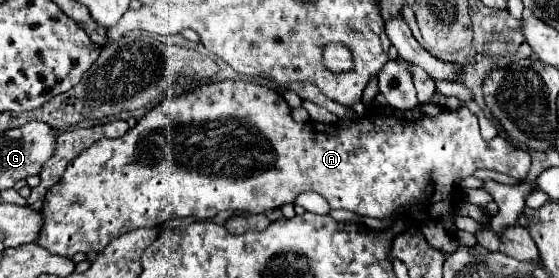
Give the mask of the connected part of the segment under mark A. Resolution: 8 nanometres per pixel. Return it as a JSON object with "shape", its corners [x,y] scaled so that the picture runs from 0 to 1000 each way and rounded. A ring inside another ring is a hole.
{"shape":[[[408,284],[408,291],[386,291],[376,306],[365,306],[361,320],[347,320],[336,342],[326,349],[308,349],[297,356],[293,371],[286,371],[283,385],[275,385],[272,399],[265,399],[240,464],[229,464],[222,493],[208,493],[208,500],[182,500],[175,514],[168,514],[165,529],[150,536],[122,601],[118,601],[118,629],[107,644],[107,658],[100,658],[79,709],[79,737],[75,737],[75,817],[68,838],[64,874],[79,896],[86,896],[97,917],[111,917],[111,924],[132,924],[136,910],[161,910],[161,903],[182,903],[197,867],[211,860],[215,845],[250,824],[250,817],[283,817],[290,802],[297,802],[301,788],[311,781],[347,781],[354,795],[361,788],[376,788],[394,759],[426,759],[426,766],[476,766],[487,752],[497,752],[512,730],[526,730],[530,701],[544,694],[544,687],[565,687],[572,694],[594,752],[623,752],[630,766],[640,766],[648,781],[669,781],[669,788],[687,788],[694,773],[701,773],[705,759],[723,759],[728,777],[735,777],[737,795],[744,802],[762,802],[762,795],[780,795],[787,788],[819,716],[819,680],[812,673],[812,651],[819,637],[837,637],[844,629],[852,608],[877,608],[877,615],[891,615],[912,637],[941,637],[945,608],[948,608],[948,558],[927,529],[919,529],[916,514],[909,514],[898,493],[884,493],[877,507],[866,507],[855,464],[855,421],[837,399],[834,385],[819,385],[816,399],[805,392],[791,392],[784,378],[773,371],[755,371],[751,385],[741,385],[737,399],[712,399],[705,406],[701,385],[691,385],[691,399],[676,399],[673,421],[655,421],[640,442],[633,442],[630,457],[615,464],[605,450],[587,450],[587,442],[569,442],[569,435],[547,435],[547,442],[530,442],[522,428],[522,392],[519,378],[508,363],[508,349],[479,313],[479,306],[465,306],[465,299],[451,299],[451,291],[433,291],[433,284]]]}

